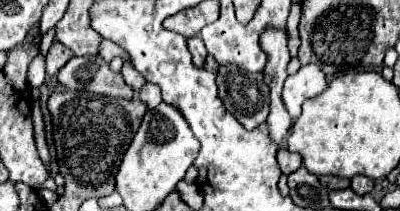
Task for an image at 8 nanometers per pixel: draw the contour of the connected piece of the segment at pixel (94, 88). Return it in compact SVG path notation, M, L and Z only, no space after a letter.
M98 55L72 57L58 73L58 81L72 91L88 91L96 95L132 99L134 91L124 83L120 73L114 73L110 65Z

